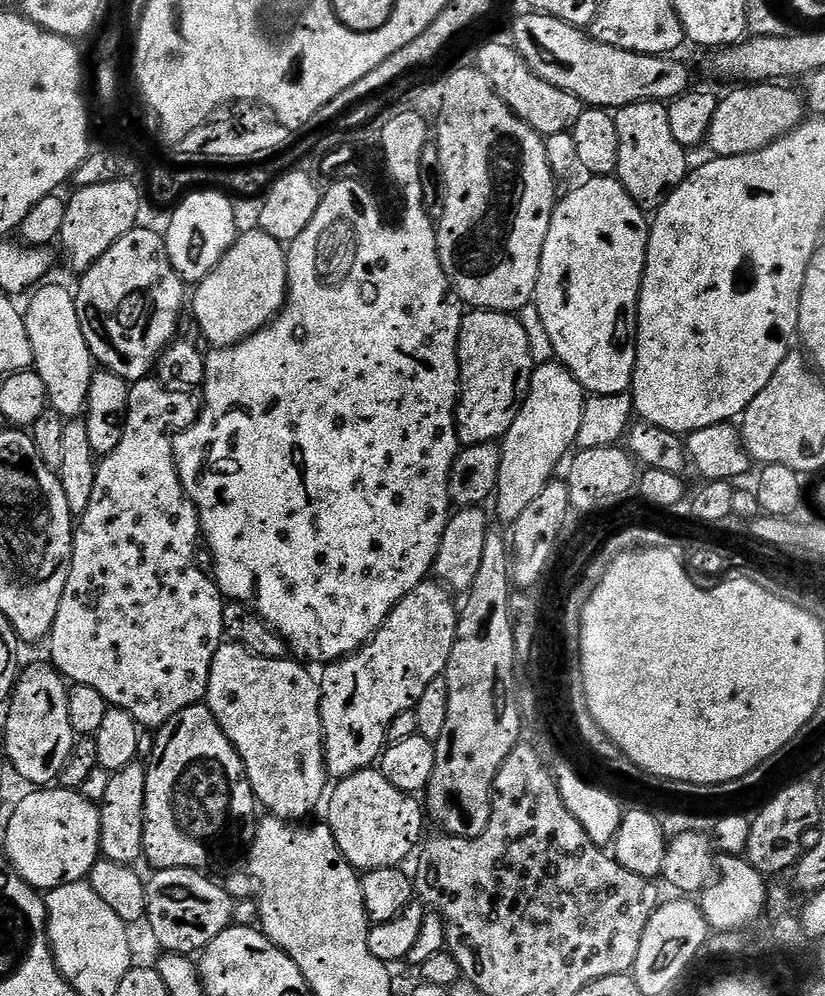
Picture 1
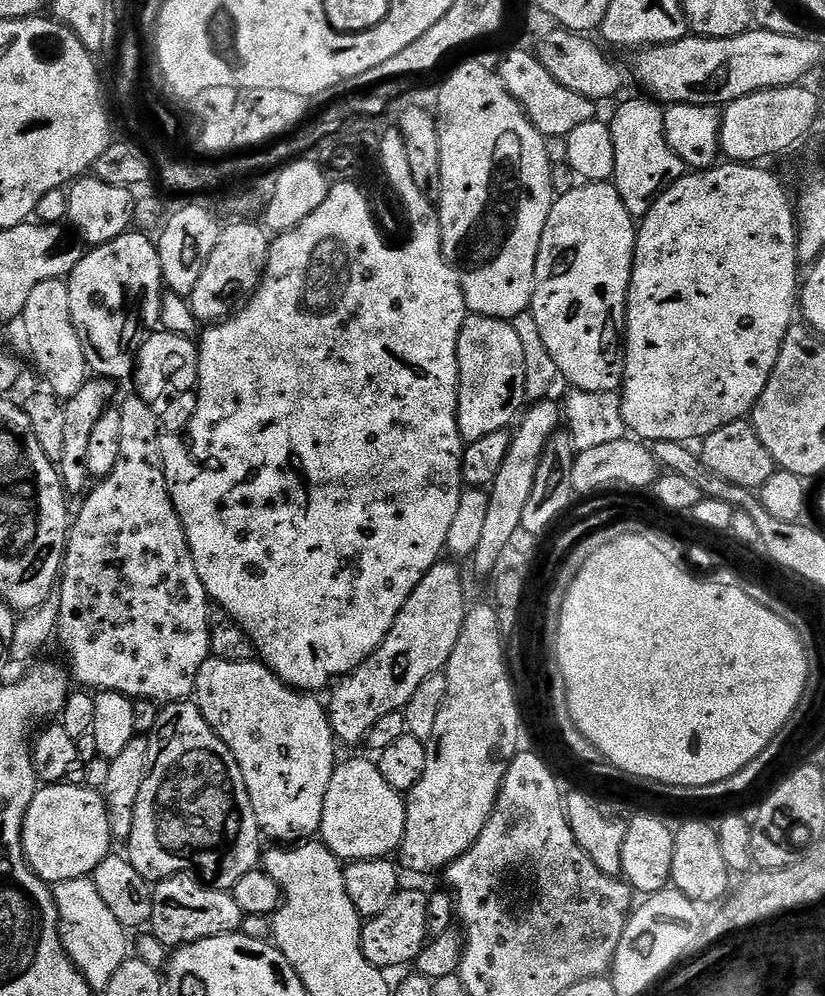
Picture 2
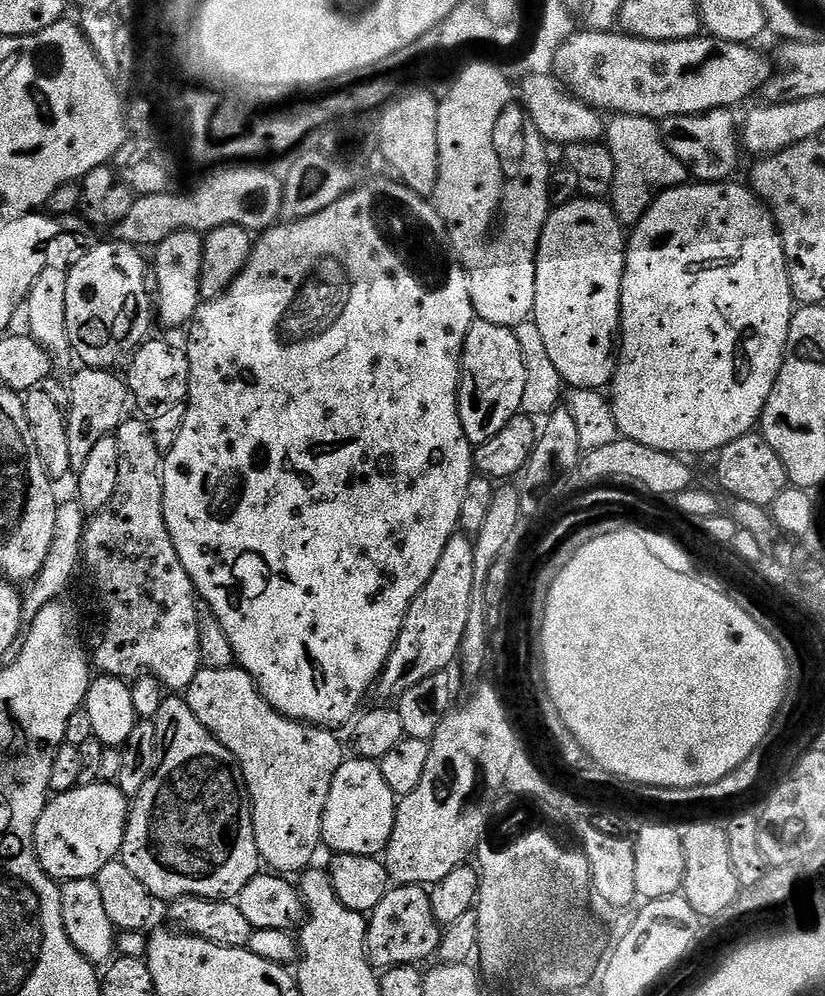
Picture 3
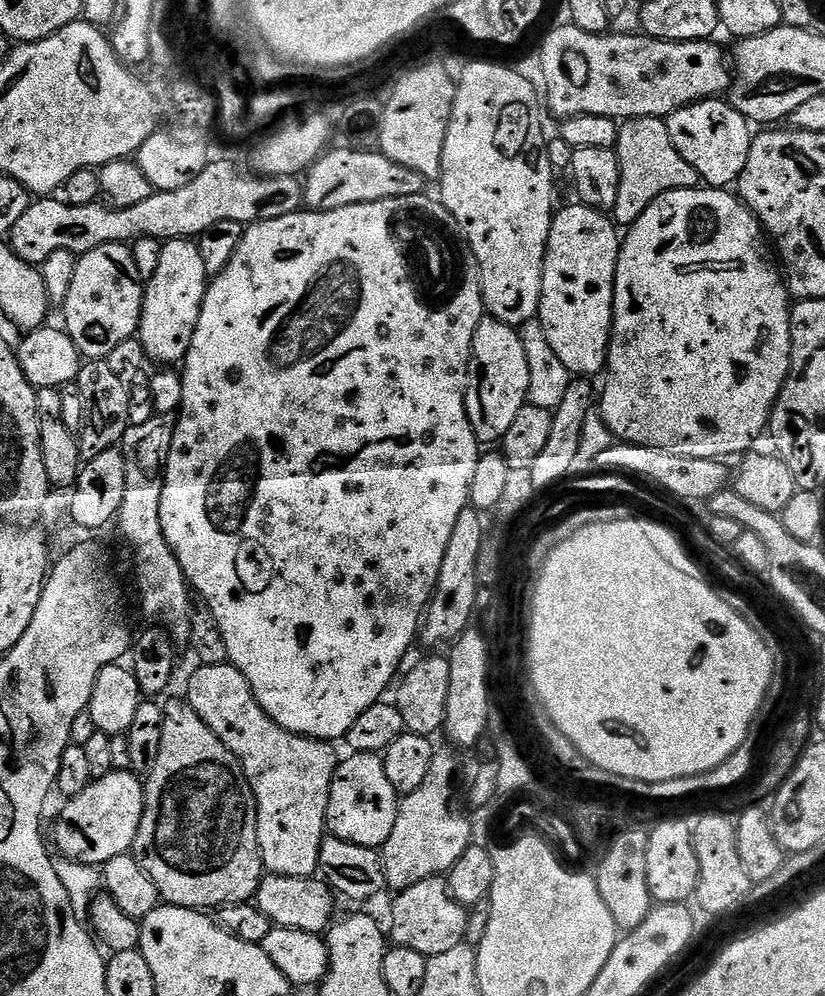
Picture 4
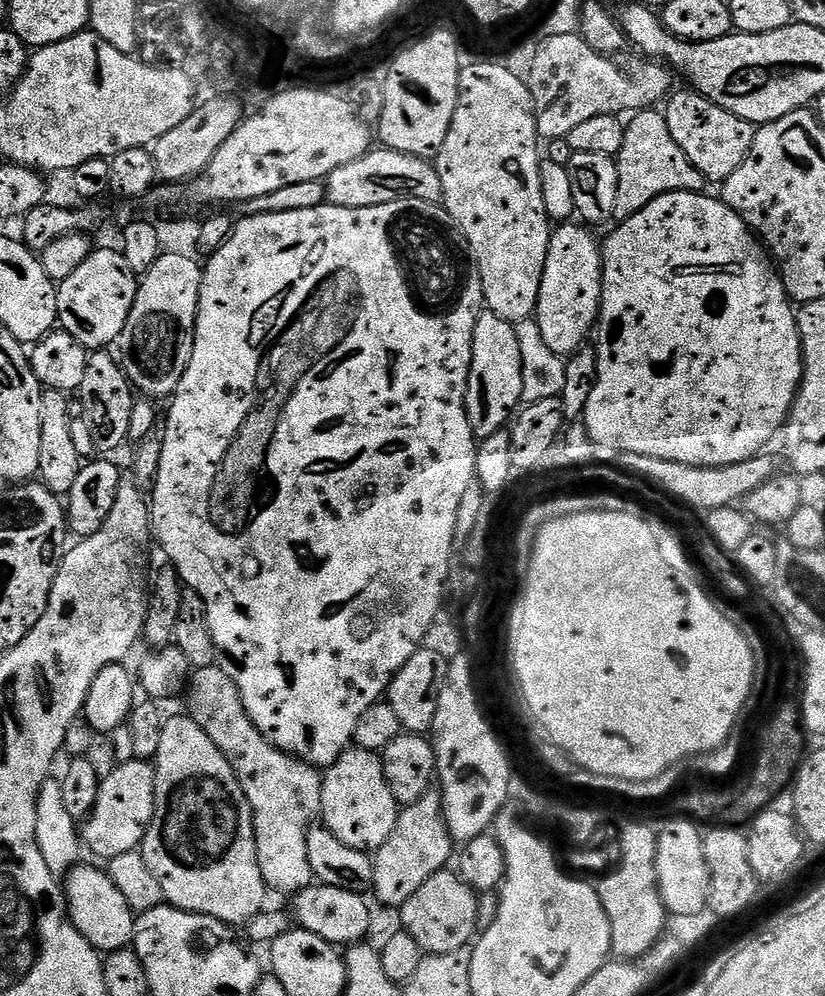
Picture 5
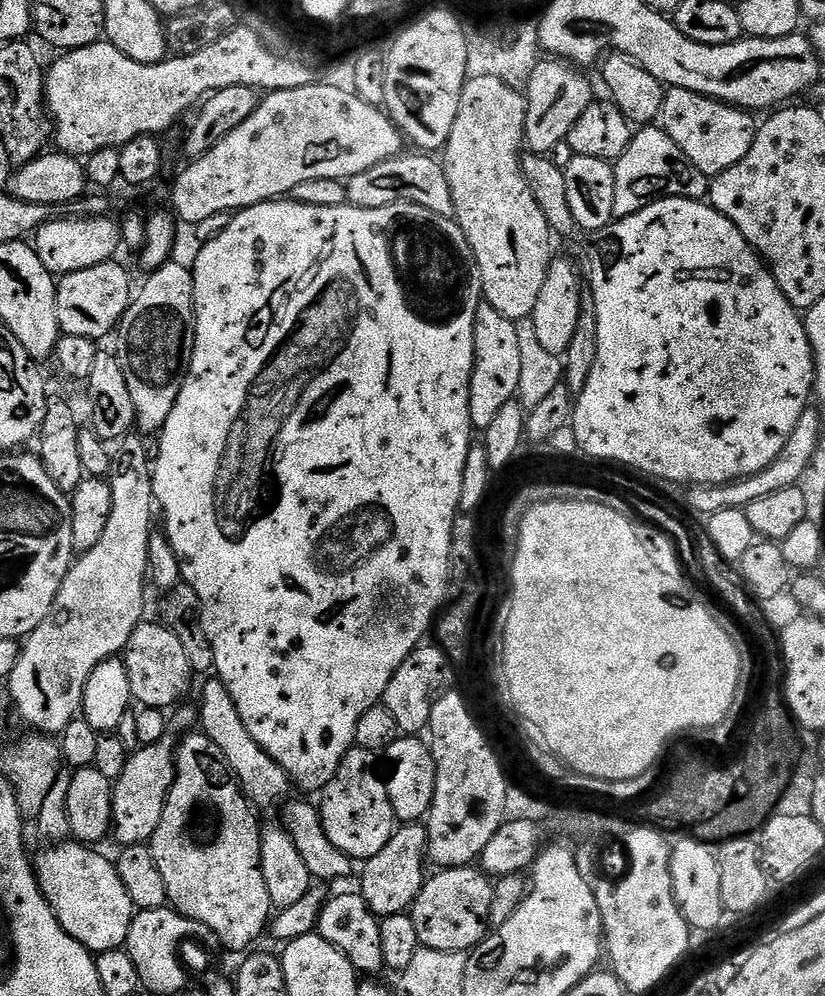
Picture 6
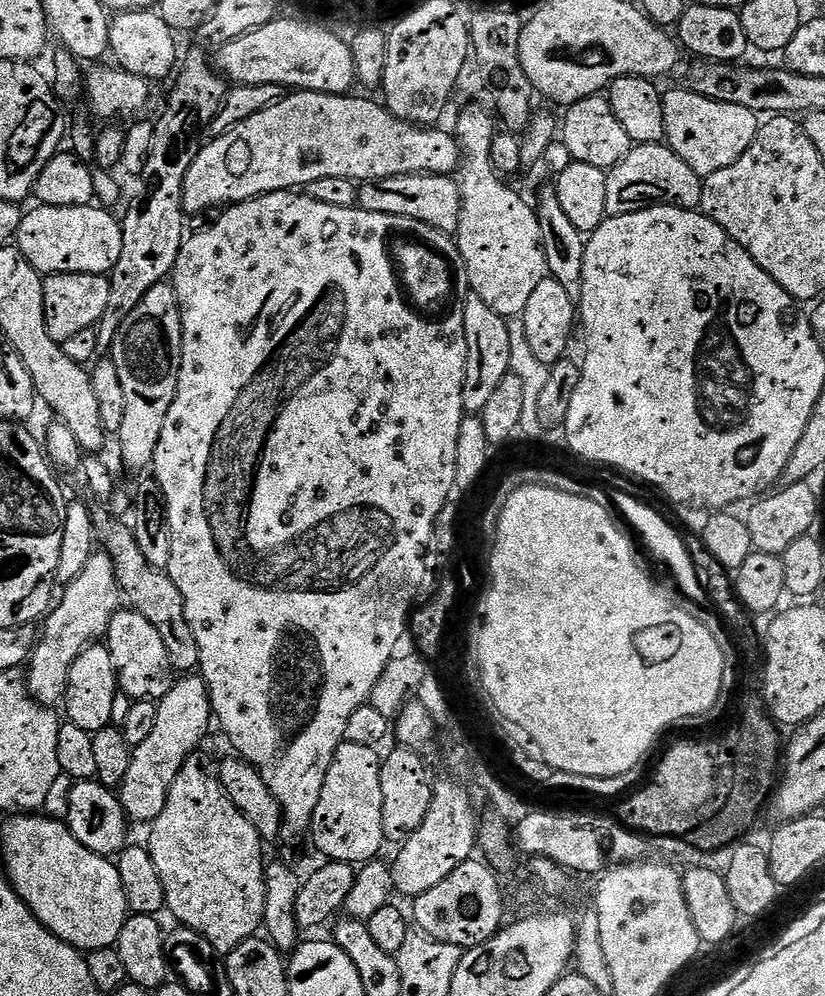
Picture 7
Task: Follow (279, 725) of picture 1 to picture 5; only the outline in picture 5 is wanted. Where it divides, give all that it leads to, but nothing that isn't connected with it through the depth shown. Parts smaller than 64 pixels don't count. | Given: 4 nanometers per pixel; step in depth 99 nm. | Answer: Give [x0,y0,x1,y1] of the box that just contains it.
[187,667,324,894]

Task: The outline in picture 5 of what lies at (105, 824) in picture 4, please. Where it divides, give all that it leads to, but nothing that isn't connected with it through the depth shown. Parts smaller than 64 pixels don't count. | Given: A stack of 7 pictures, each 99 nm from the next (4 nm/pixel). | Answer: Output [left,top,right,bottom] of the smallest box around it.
[82,758,156,862]

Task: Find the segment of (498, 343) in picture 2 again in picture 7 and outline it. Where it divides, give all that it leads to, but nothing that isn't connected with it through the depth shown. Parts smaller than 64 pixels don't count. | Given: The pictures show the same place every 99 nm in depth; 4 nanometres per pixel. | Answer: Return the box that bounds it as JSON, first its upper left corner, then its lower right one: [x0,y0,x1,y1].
[462,295,512,414]

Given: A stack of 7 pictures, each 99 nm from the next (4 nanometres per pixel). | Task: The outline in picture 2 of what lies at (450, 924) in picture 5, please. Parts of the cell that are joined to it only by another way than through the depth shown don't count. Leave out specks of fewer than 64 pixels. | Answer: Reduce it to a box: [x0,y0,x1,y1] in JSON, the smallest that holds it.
[360,887,430,970]

